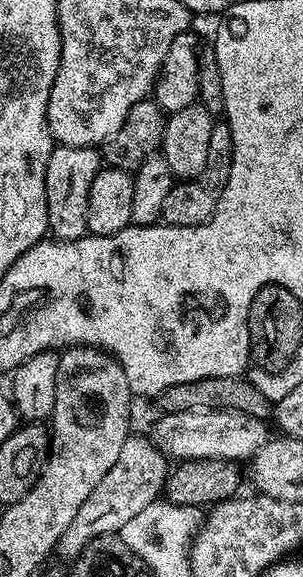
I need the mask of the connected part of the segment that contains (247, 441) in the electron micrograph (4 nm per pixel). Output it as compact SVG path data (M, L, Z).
M228 408L185 410L160 415L155 424L153 439L163 455L172 461L191 459L225 459L238 462L250 461L269 439L267 424L244 412Z

